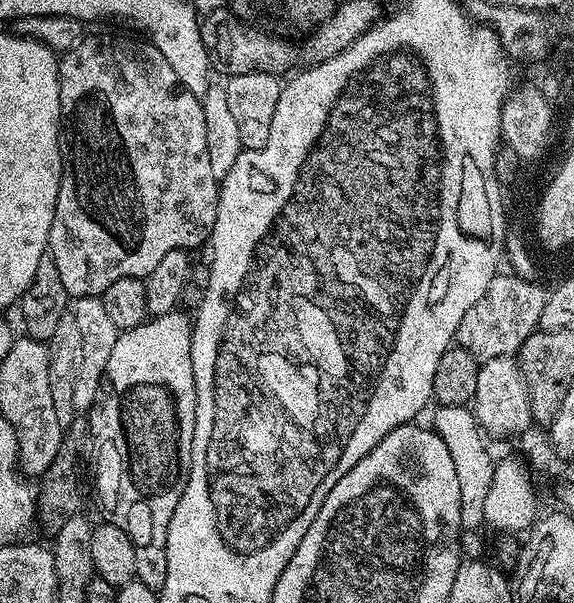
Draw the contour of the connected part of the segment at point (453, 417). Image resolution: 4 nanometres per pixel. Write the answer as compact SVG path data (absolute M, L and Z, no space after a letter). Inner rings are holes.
M449 405L448 407L436 406L435 423L433 430L445 441L449 448L449 453L453 456L453 465L457 468L457 481L461 481L461 525L463 526L461 535L461 551L466 558L483 559L483 535L479 530L484 530L485 524L485 496L489 493L489 485L493 485L493 469L496 460L491 459L491 451L487 448L488 440L481 430L479 422L475 420L474 410L470 406L458 407Z

